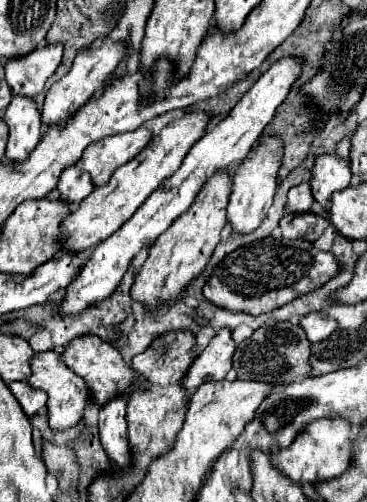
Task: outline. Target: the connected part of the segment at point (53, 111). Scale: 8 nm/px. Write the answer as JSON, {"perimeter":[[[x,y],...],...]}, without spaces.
{"perimeter":[[[109,38],[103,42],[101,48],[85,48],[83,52],[79,52],[71,70],[57,84],[53,84],[51,90],[47,92],[45,106],[41,112],[43,124],[65,128],[65,124],[77,114],[77,110],[85,102],[89,102],[97,94],[97,90],[101,90],[105,86],[105,82],[109,80],[109,76],[115,72],[117,64],[121,62],[123,54],[125,54],[125,44],[123,42],[111,42]]]}

